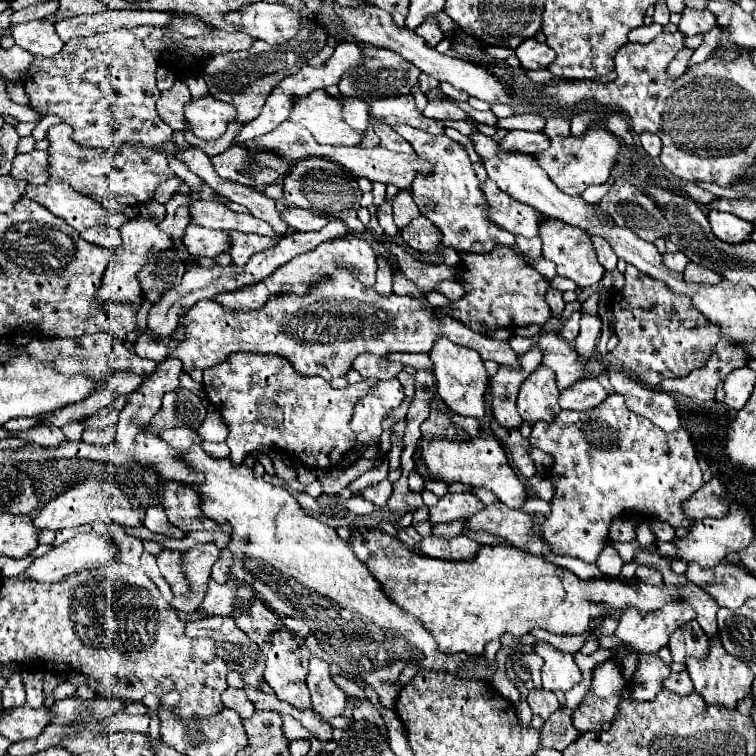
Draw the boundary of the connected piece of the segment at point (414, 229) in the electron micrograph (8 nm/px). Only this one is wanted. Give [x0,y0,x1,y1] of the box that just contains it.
[401,216,441,254]

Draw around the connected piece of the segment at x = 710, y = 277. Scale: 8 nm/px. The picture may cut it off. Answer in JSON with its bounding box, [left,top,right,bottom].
[683,262,723,284]

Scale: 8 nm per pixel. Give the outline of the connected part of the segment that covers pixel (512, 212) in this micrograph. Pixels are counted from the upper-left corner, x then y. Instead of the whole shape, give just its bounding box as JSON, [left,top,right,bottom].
[481,178,543,238]

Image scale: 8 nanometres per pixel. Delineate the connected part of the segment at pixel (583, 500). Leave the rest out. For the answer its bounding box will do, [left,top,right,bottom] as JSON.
[529,394,703,562]

